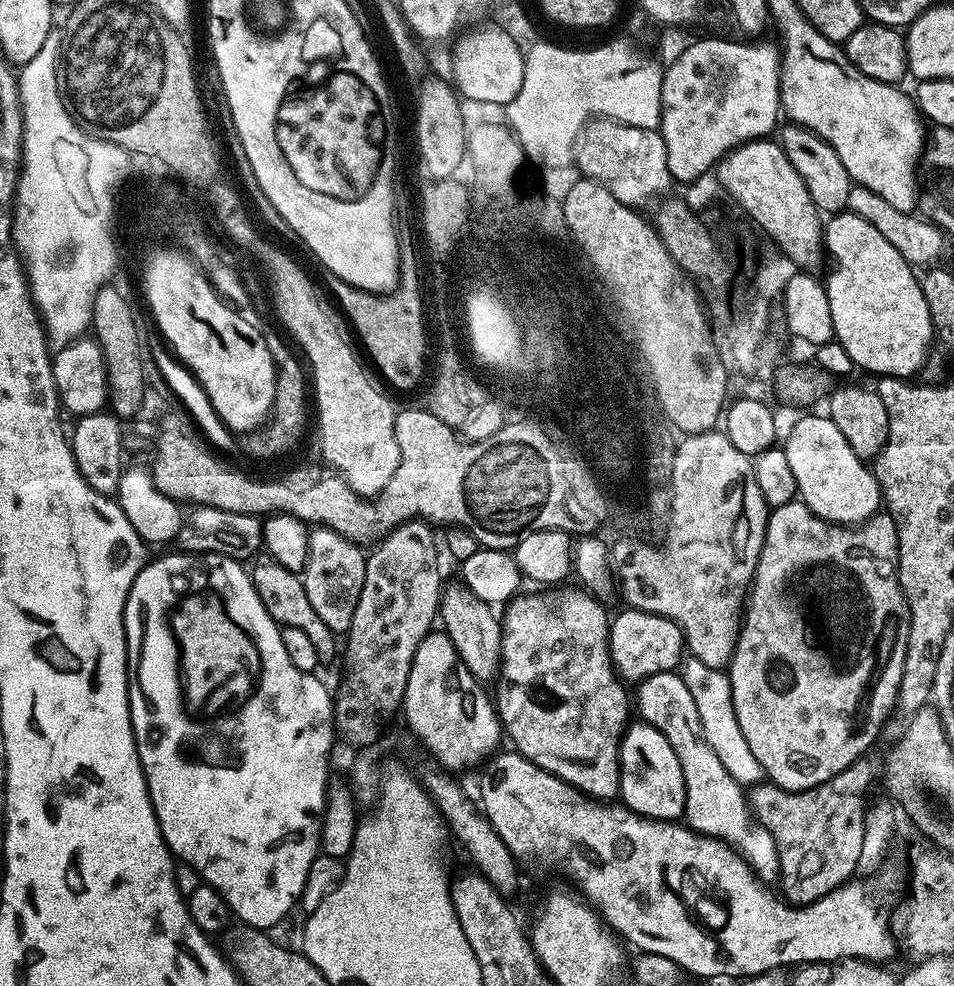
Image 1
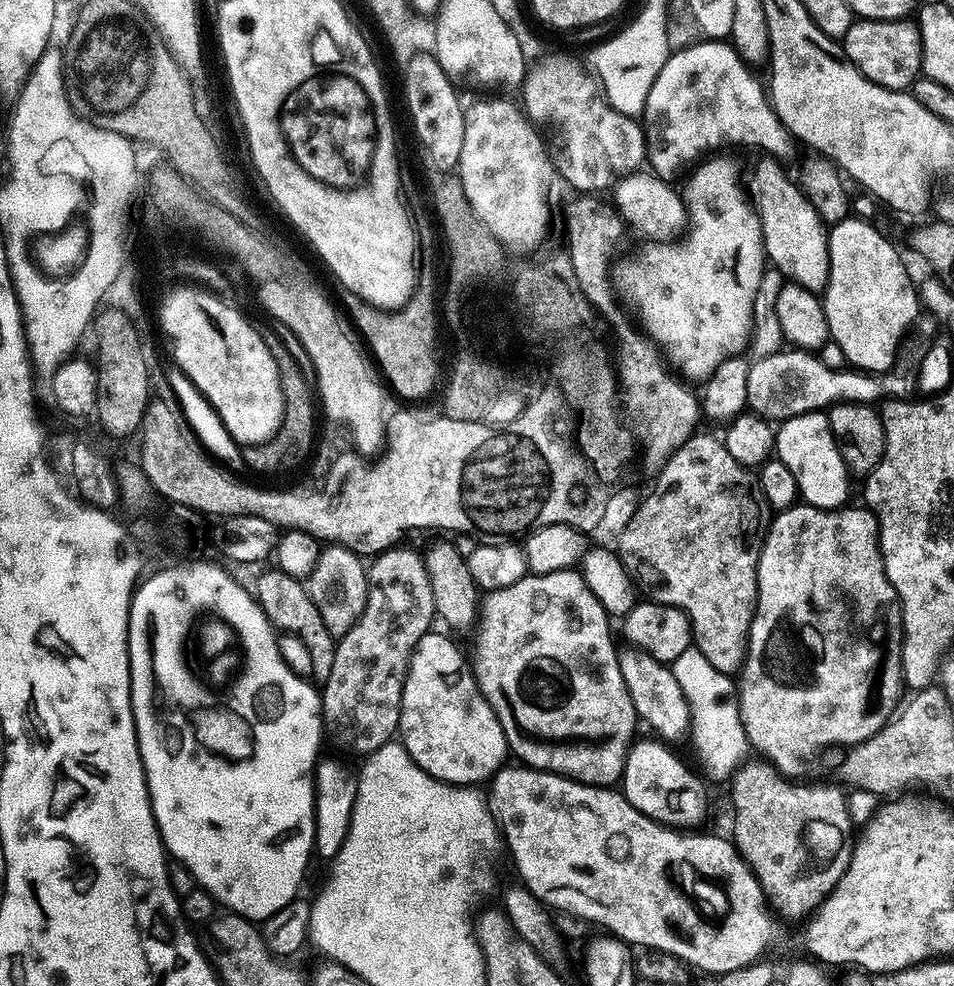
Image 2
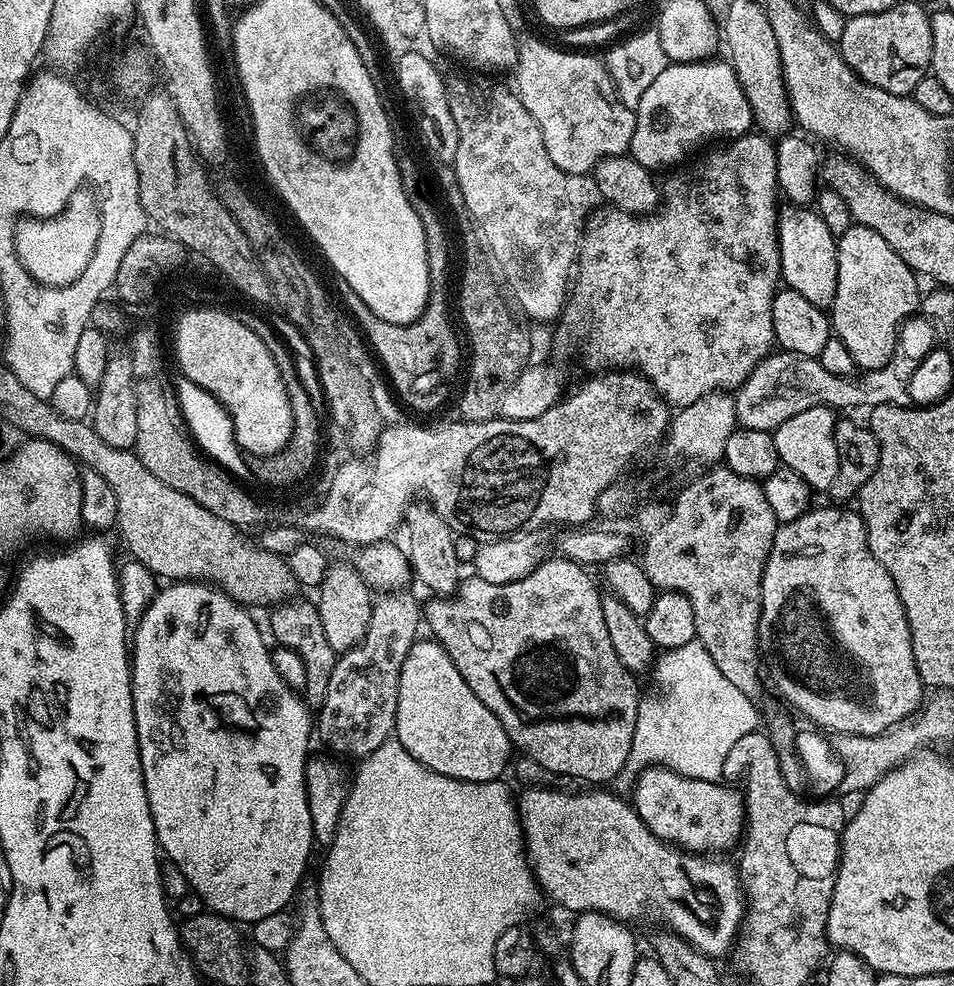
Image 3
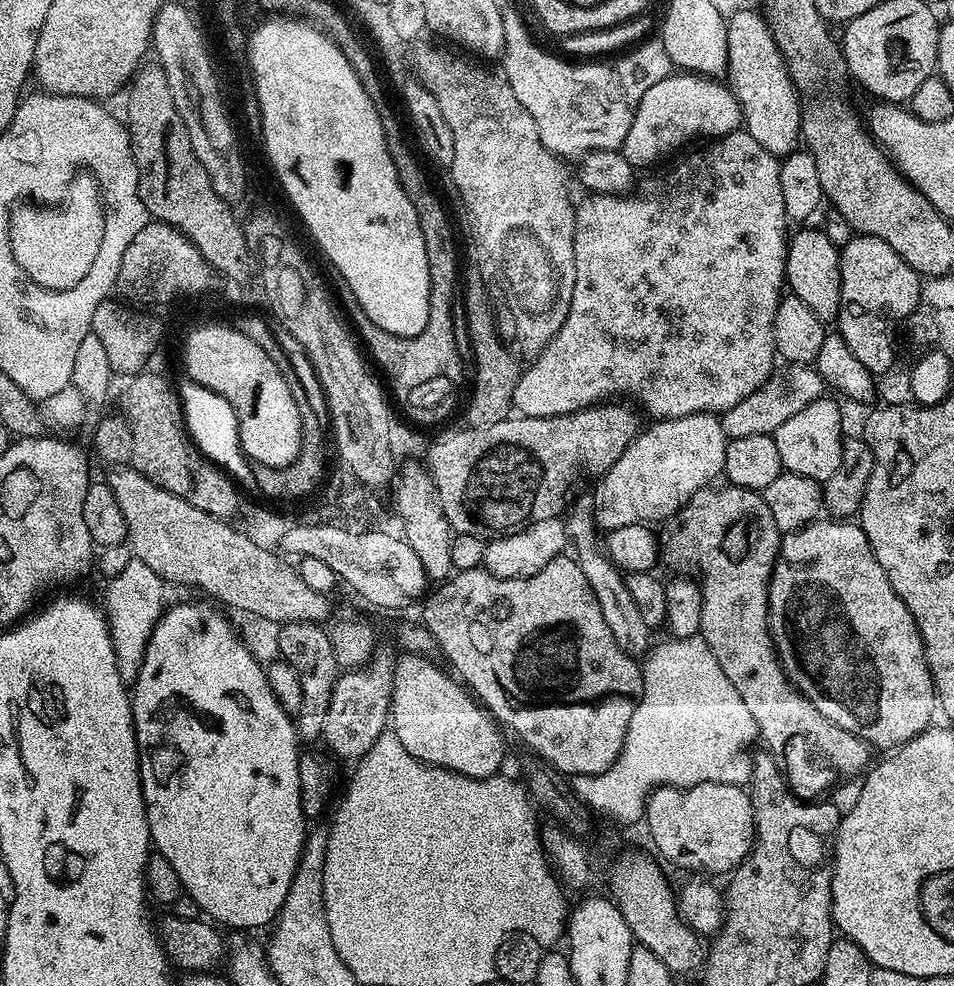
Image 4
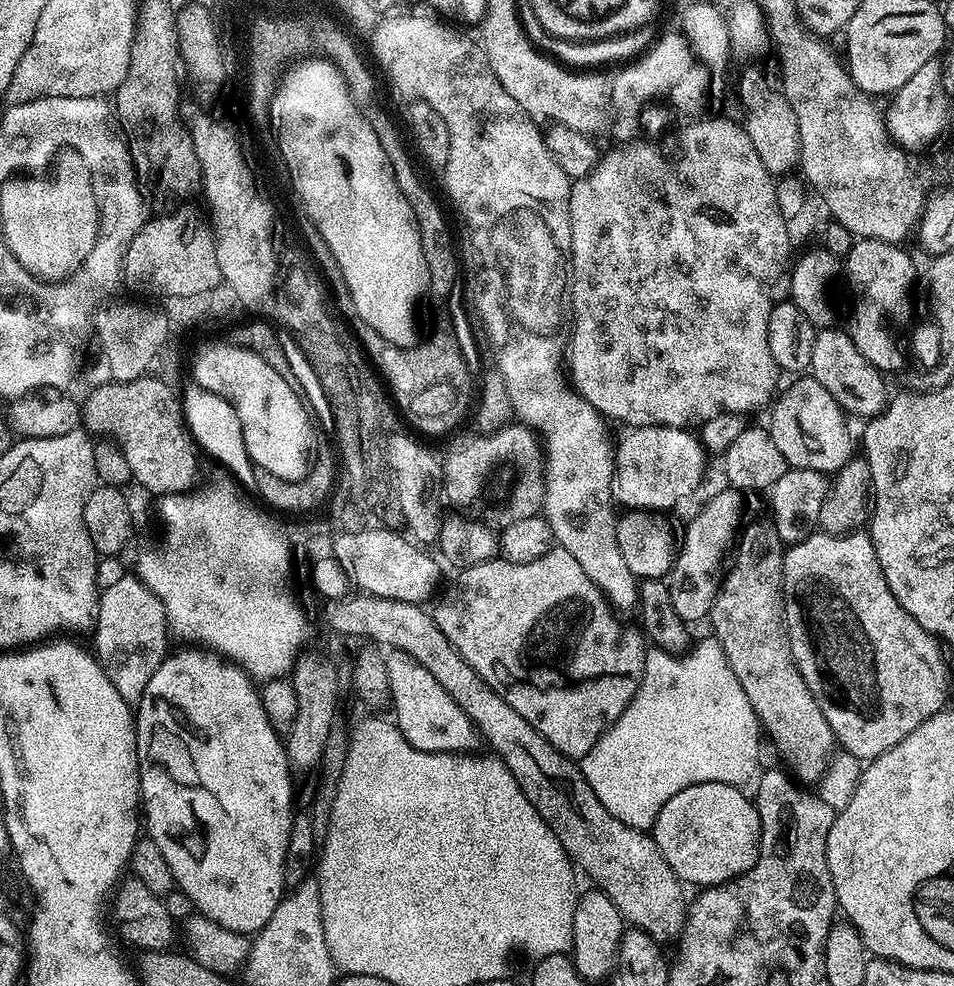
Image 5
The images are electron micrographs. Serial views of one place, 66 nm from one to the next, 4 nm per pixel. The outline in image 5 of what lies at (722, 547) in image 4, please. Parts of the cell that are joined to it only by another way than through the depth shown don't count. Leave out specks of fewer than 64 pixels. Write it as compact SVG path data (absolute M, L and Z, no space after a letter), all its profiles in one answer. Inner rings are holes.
M771 519L747 524L739 533L736 557L728 573L727 568L723 573L712 600L710 632L722 646L726 662L730 662L730 670L734 670L734 678L738 678L738 686L742 686L767 739L772 739L773 746L789 764L787 767L801 781L816 782L828 771L838 741L794 662L784 632L782 566L786 546L778 538Z

